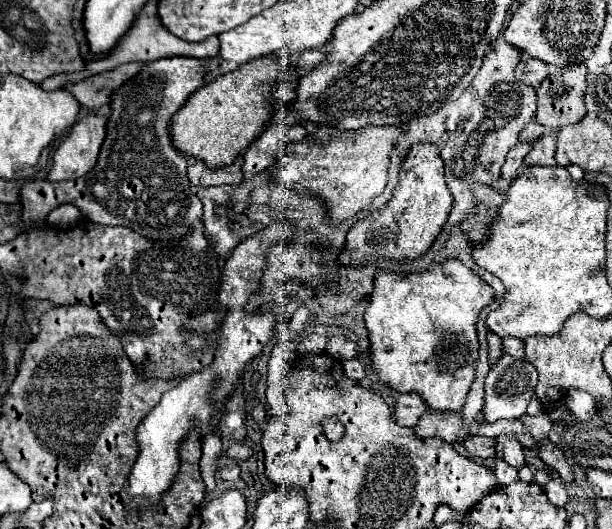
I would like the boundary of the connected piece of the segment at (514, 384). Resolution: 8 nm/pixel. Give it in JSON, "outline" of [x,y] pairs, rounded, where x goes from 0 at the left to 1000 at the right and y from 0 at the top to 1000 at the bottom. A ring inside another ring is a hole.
{"outline":[[[820,671],[814,686],[801,698],[794,713],[794,750],[791,750],[791,792],[814,796],[814,792],[843,792],[859,781],[866,754],[873,750],[873,732],[879,720],[879,701],[859,679],[846,679],[837,671]]]}

